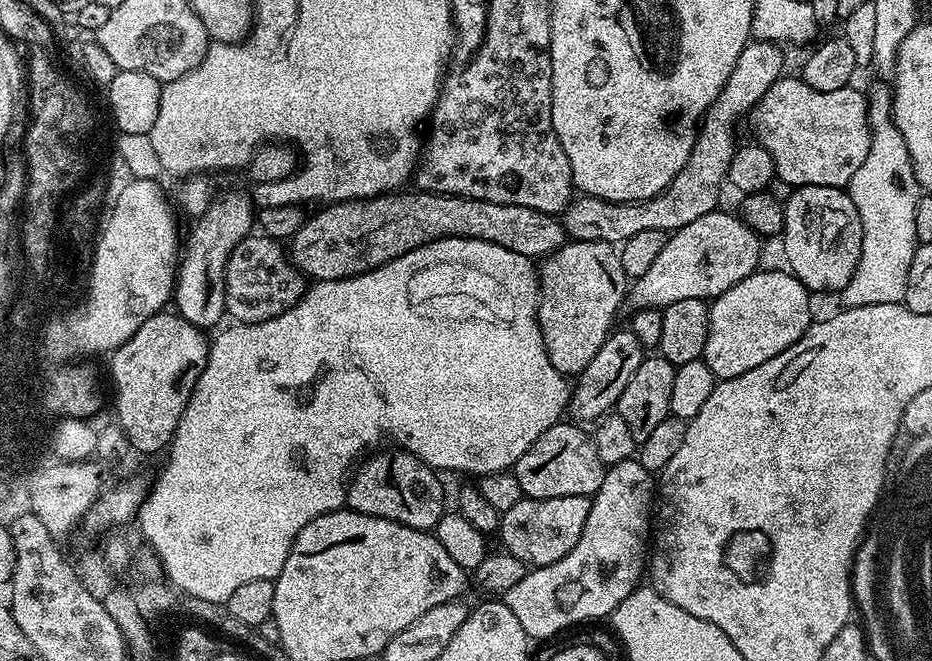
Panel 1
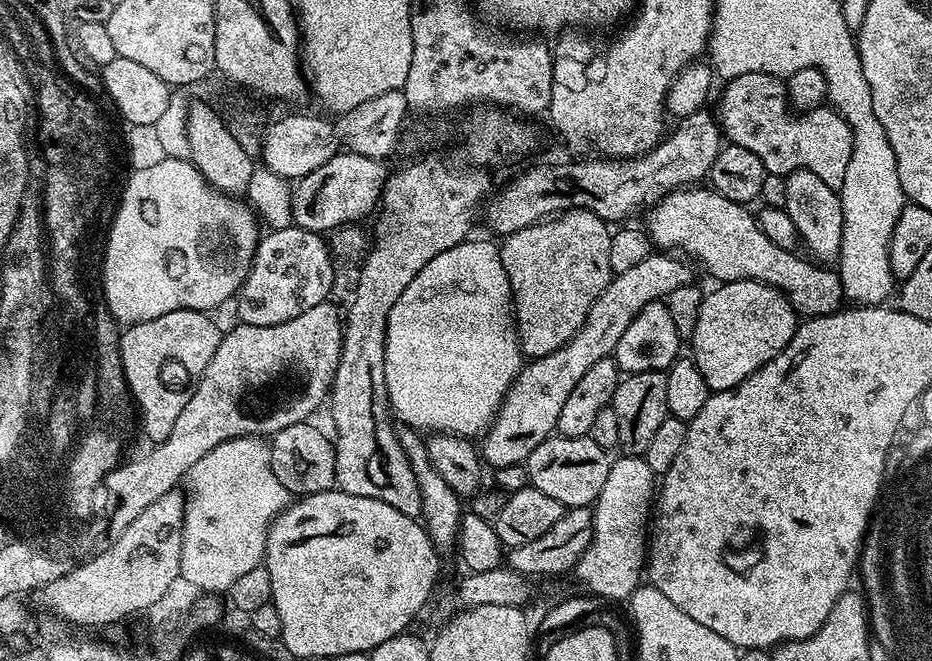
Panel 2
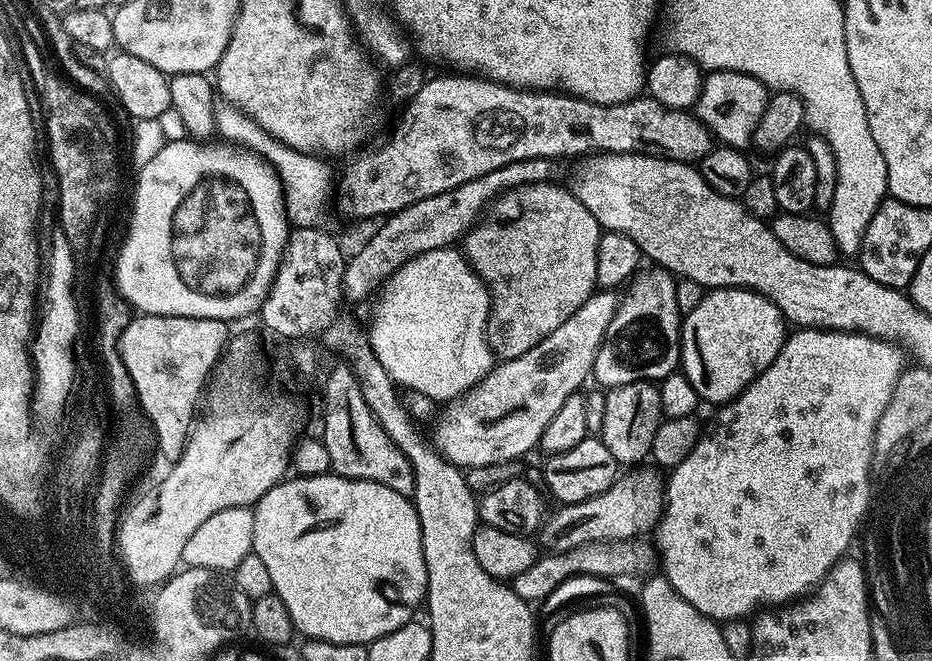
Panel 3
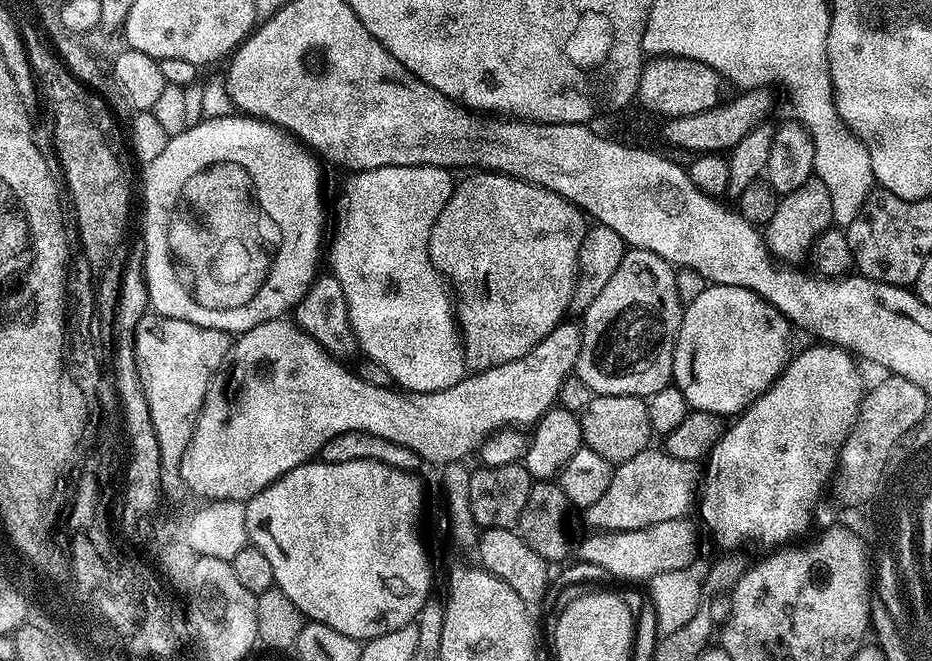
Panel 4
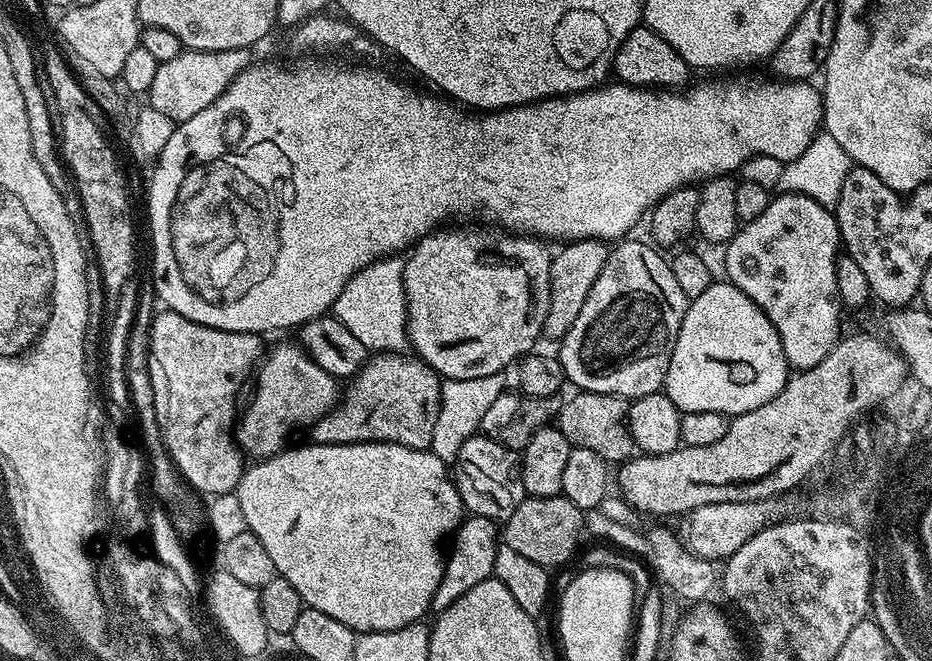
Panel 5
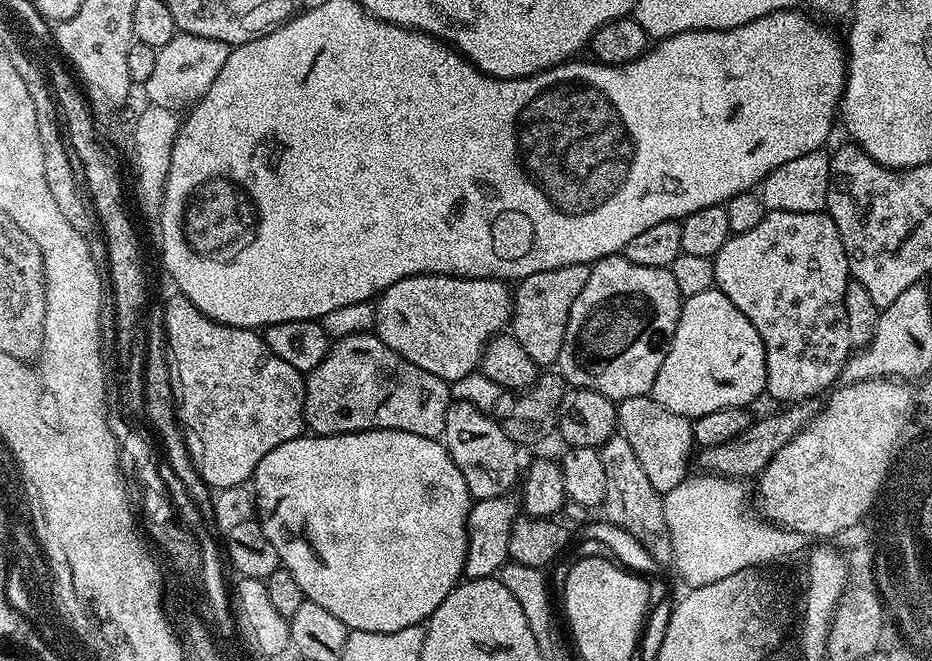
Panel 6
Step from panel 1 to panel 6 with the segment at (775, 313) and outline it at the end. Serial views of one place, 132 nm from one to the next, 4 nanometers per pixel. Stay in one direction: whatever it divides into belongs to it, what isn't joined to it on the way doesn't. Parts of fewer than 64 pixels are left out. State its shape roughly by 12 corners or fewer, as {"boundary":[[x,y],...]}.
{"boundary":[[687,297],[651,397],[695,418],[766,392],[758,330]]}

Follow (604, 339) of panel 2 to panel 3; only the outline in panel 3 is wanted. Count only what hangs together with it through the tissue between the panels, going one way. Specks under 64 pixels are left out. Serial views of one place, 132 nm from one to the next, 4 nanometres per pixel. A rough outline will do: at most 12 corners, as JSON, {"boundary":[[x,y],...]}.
{"boundary":[[597,291],[538,346],[447,401],[457,468],[535,449],[592,376],[617,303]]}

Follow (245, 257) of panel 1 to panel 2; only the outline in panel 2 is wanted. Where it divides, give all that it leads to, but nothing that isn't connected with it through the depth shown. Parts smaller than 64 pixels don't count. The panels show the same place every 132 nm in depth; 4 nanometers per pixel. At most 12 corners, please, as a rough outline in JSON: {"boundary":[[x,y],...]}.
{"boundary":[[268,230],[240,287],[239,319],[278,326],[325,303],[323,235]]}

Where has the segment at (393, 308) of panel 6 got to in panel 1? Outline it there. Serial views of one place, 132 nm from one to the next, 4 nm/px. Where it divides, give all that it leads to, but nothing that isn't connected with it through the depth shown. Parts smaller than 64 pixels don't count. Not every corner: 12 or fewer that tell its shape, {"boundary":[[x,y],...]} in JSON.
{"boundary":[[569,239],[538,268],[536,317],[575,378],[613,331],[630,277],[617,245]]}

